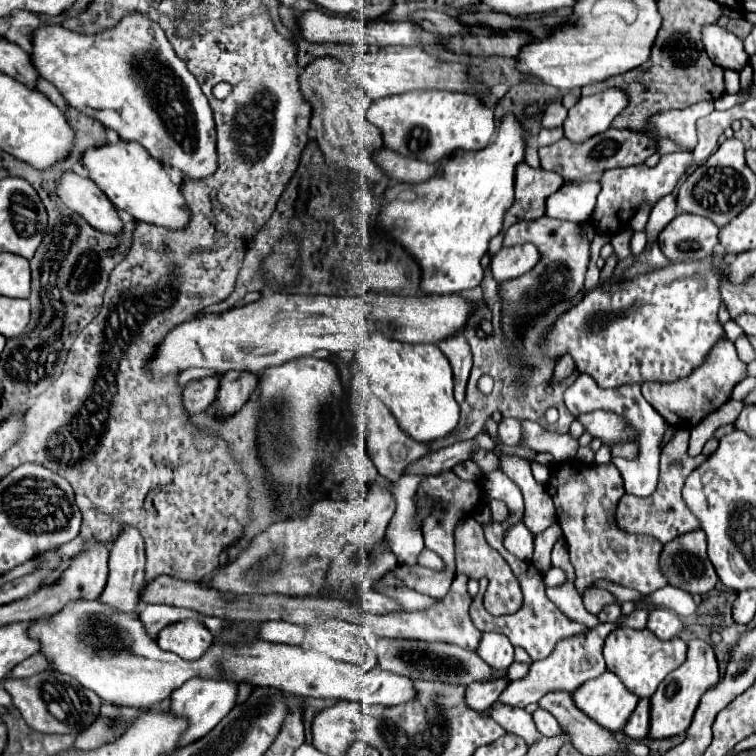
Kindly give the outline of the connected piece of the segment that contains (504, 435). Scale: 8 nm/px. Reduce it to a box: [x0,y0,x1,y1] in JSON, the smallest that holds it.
[497,417,521,445]

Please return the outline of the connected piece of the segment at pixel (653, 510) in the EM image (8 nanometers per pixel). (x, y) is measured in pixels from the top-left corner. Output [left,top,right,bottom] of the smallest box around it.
[617,429,705,543]

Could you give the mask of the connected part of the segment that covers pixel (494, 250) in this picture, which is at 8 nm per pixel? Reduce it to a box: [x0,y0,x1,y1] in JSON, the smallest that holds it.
[489,163,565,257]

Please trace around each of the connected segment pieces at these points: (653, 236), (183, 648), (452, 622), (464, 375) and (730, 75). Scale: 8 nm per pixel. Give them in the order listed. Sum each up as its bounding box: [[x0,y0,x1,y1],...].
[[645,195,679,251],[157,621,213,661],[375,573,481,651],[439,329,473,403],[725,69,739,93]]

